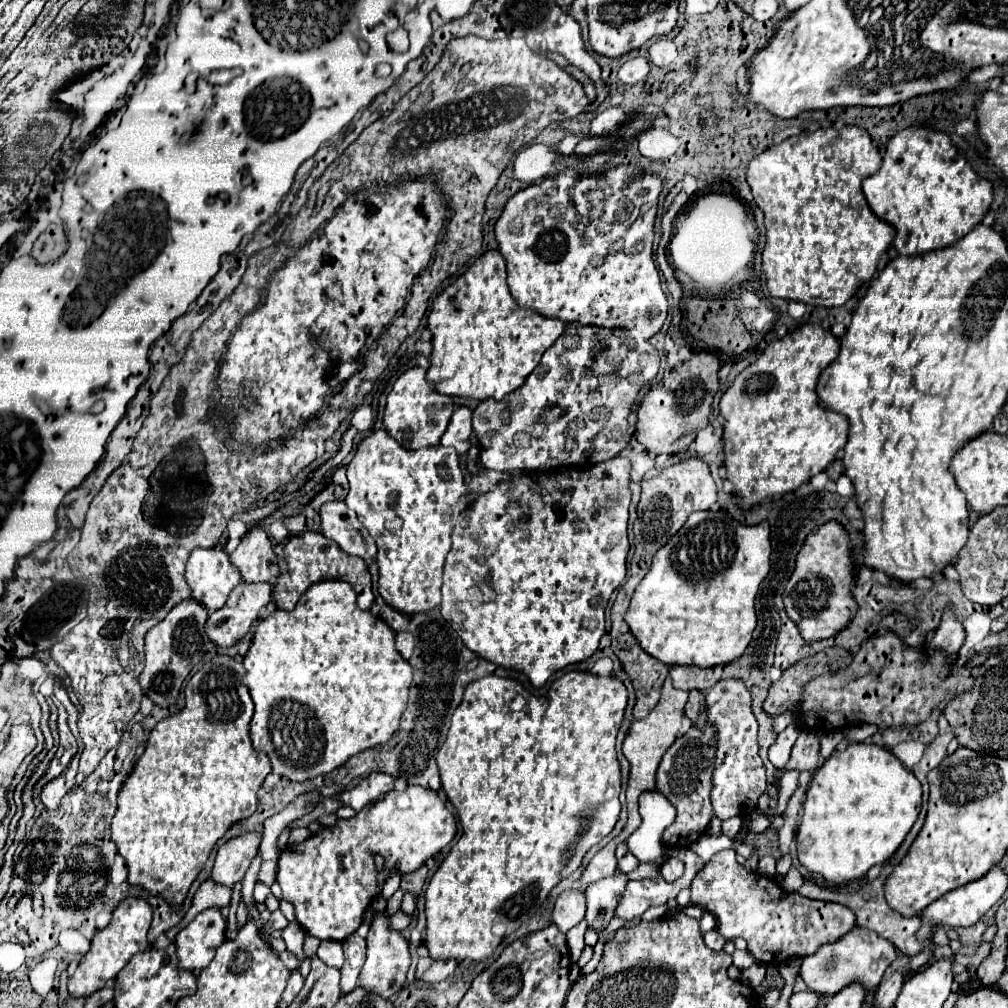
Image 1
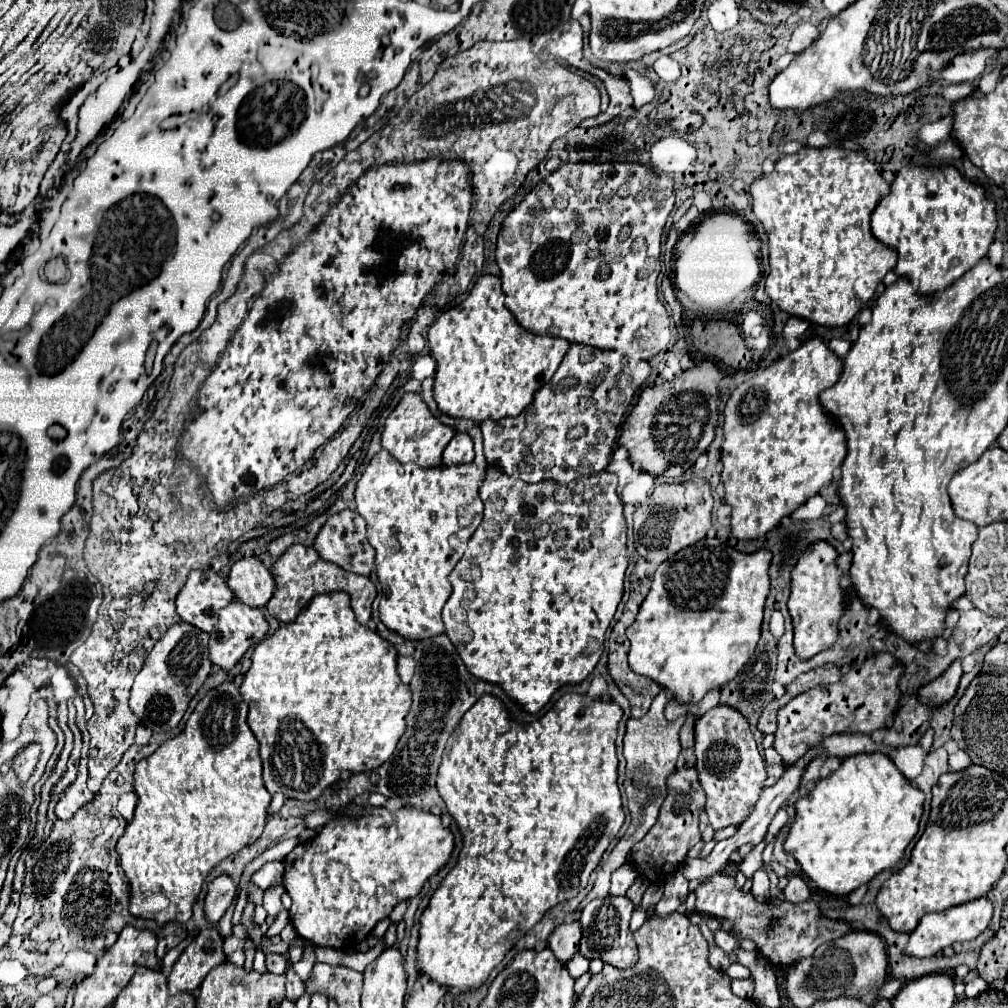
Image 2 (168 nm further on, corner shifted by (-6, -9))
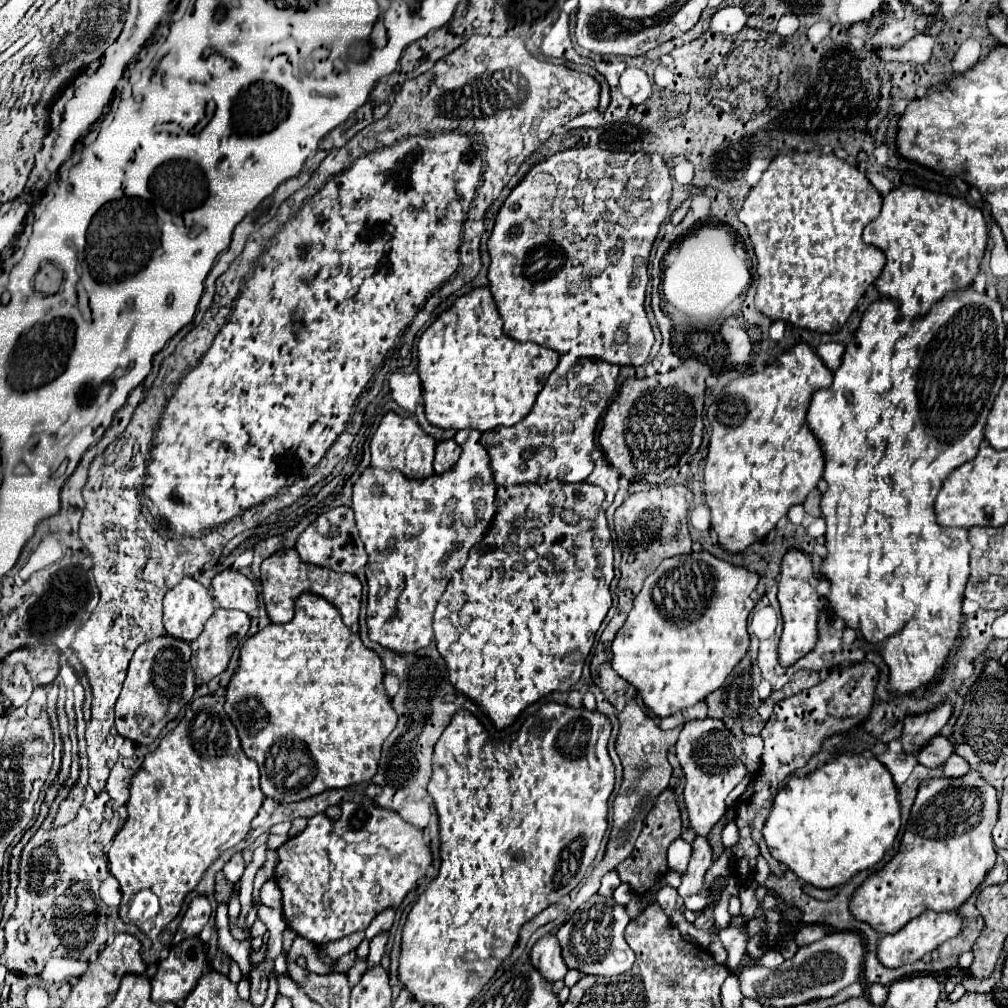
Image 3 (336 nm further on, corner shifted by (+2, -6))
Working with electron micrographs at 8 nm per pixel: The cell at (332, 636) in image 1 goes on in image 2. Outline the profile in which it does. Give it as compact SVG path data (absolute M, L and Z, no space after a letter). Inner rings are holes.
M342 592L316 594L308 602L308 606L300 610L298 618L292 624L282 624L272 636L264 638L252 652L252 666L244 674L244 682L240 686L240 694L242 694L242 700L248 704L248 720L246 722L248 722L250 730L254 732L254 736L256 736L256 740L260 744L260 756L262 756L262 762L264 762L264 784L266 784L266 790L270 794L282 792L286 798L302 800L302 802L310 802L310 800L320 798L320 794L328 786L332 786L332 784L336 784L340 780L342 772L350 772L350 774L370 772L370 770L376 770L380 764L384 764L390 758L390 754L394 752L400 736L406 730L404 718L406 718L406 714L410 710L410 704L412 704L410 688L406 684L402 684L400 678L398 678L394 646L390 646L386 640L378 638L378 634L374 630L370 630L370 628L366 628L366 626L356 622L354 612L350 608L350 596L346 596Z

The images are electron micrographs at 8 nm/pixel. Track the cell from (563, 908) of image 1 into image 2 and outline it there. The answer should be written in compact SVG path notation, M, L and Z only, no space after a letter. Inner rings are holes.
M578 922L570 924L560 924L550 936L548 936L548 948L556 956L558 962L568 962L576 952L578 952L578 942L580 942L582 930Z

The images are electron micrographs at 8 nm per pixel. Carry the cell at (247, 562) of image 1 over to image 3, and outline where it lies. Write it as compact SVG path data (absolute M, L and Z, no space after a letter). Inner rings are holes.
M228 567L212 579L214 603L222 609L240 609L250 613L258 607L258 593L254 583L240 571Z

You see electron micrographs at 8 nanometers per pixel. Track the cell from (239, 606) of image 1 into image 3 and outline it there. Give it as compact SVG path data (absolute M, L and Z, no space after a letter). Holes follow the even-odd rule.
M216 609L214 611L214 615L206 621L200 637L194 639L194 643L190 643L190 647L192 647L192 667L196 671L196 677L202 683L210 681L212 677L220 675L226 669L232 651L246 639L250 623L252 623L252 619L244 611L234 611L234 609Z

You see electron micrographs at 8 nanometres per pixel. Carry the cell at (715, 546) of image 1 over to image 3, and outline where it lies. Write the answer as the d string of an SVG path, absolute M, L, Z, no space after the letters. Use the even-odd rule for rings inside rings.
M692 551L664 559L644 581L642 591L634 599L634 609L612 641L612 669L638 689L644 705L658 717L668 717L706 699L706 695L726 681L748 651L750 637L746 619L754 607L750 593L758 581L760 575L756 571L726 563L708 551Z

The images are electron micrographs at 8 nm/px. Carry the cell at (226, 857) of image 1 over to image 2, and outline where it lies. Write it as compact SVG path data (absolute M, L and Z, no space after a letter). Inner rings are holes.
M218 876L208 884L208 894L204 900L204 918L212 924L216 924L224 912L228 910L228 906L232 904L232 900L236 898L236 886L230 878L226 876Z

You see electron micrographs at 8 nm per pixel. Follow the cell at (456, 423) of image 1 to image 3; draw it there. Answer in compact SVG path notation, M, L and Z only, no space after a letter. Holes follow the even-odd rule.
M450 439L450 441L440 441L436 445L436 459L434 459L434 473L444 473L448 471L456 461L460 459L460 445Z

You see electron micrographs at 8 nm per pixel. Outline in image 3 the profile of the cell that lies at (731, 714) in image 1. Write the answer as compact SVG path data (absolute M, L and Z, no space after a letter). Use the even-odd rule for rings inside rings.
M694 719L688 721L674 745L676 757L686 775L684 801L690 815L690 827L698 835L708 835L710 829L726 813L726 797L748 775L744 765L744 749L736 735L720 723L720 719Z

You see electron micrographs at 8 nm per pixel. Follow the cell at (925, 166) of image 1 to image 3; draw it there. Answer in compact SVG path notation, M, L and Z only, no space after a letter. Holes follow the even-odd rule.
M900 185L884 197L880 215L864 227L864 243L882 249L886 255L886 267L876 281L880 295L896 299L902 315L912 317L930 311L948 291L966 287L974 281L988 243L988 229L982 211L968 205L966 199L942 195L914 185Z

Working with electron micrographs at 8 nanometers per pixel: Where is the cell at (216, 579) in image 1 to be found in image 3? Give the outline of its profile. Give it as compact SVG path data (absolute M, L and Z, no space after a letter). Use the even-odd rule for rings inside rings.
M184 577L164 595L164 627L178 639L194 641L208 617L216 611L214 597L194 577Z

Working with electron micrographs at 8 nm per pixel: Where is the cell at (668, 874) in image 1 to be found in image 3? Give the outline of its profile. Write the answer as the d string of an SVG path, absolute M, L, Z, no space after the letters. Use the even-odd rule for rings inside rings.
M664 885L664 887L658 891L656 899L658 899L660 907L662 907L662 909L664 909L668 915L672 915L672 909L674 909L674 905L676 905L678 893L676 893L676 889L674 889L674 887L670 887L670 885Z

